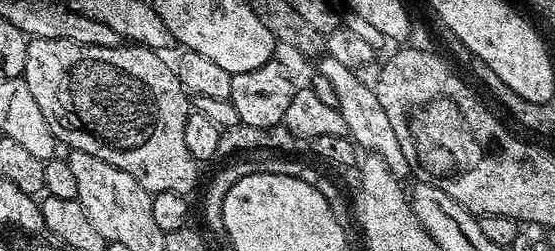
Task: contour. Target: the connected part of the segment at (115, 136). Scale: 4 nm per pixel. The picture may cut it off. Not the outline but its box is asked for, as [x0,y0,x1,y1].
[22,37,201,195]

